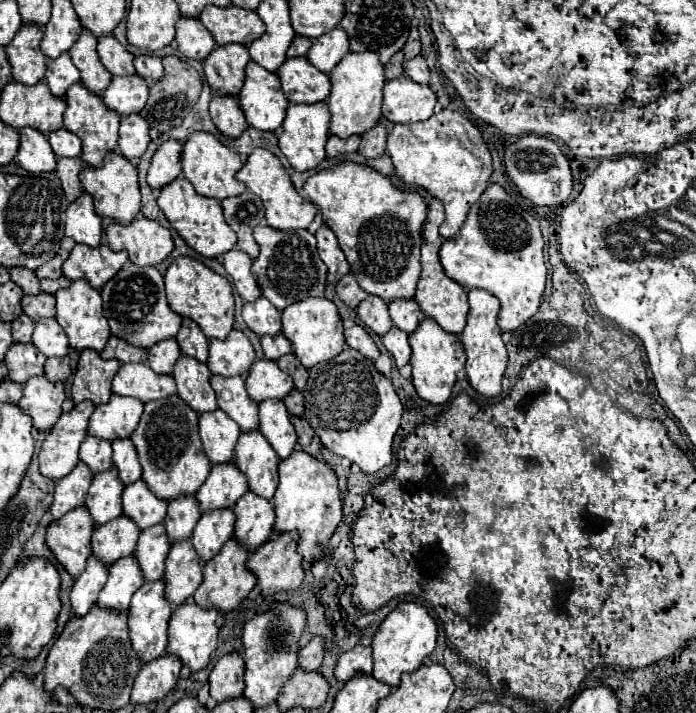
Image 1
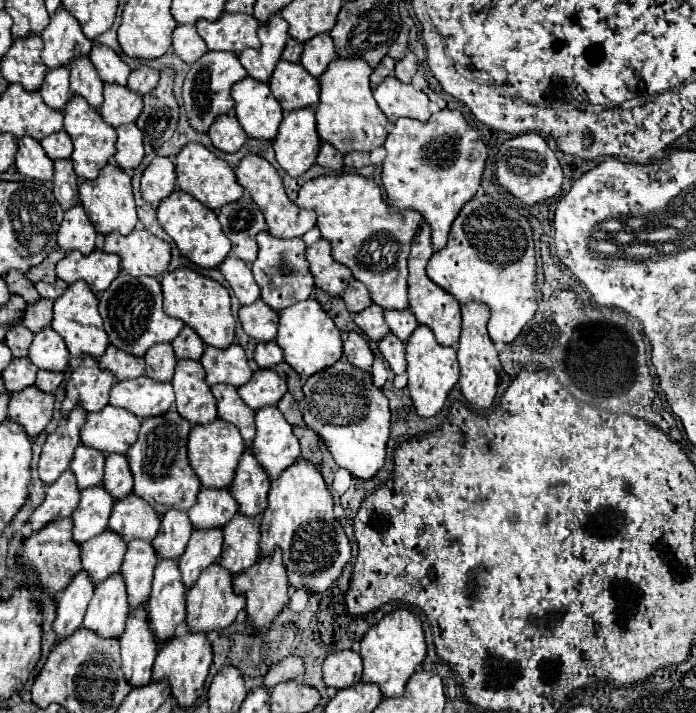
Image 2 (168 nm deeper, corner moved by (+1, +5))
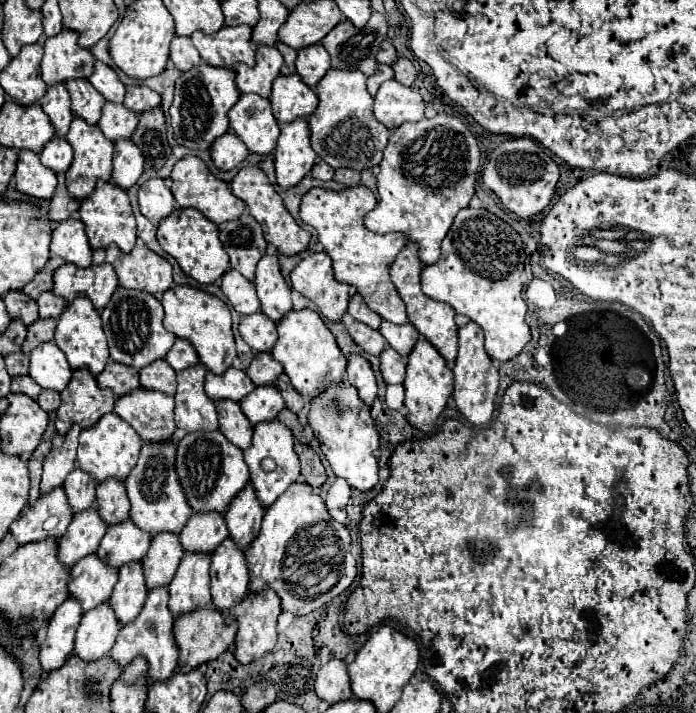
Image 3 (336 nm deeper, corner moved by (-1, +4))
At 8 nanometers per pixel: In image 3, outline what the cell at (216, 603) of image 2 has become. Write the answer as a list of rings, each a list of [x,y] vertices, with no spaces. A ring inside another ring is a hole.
[[[209,603],[203,609],[197,609],[195,613],[187,613],[175,621],[175,645],[179,649],[179,671],[189,673],[191,669],[197,669],[213,659],[217,659],[223,651],[227,651],[237,635],[237,623],[225,623],[225,613],[217,613],[217,609]]]

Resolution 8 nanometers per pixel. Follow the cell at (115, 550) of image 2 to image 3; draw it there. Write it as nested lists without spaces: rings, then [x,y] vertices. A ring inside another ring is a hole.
[[[91,555],[83,557],[71,569],[67,589],[69,597],[77,599],[81,603],[83,613],[87,613],[97,605],[107,603],[115,583],[117,583],[117,569],[111,569],[109,565],[99,561],[97,555]]]

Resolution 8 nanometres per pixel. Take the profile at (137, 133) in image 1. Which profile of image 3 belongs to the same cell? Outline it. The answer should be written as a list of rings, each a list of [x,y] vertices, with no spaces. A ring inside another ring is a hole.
[[[131,139],[115,143],[113,153],[113,183],[123,191],[131,189],[143,173],[143,155]]]

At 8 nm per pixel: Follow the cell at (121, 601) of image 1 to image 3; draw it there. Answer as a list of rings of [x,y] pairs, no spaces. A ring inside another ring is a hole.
[[[109,603],[99,605],[97,609],[85,613],[85,617],[81,619],[75,635],[73,655],[77,655],[85,663],[105,657],[111,651],[119,629],[121,625],[117,623],[117,617]]]

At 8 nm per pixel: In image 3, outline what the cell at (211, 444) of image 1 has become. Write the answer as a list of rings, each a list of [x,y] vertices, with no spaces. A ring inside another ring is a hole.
[[[219,431],[185,433],[177,443],[175,469],[193,513],[225,513],[231,499],[249,481],[249,469],[243,461],[243,451],[229,443]]]

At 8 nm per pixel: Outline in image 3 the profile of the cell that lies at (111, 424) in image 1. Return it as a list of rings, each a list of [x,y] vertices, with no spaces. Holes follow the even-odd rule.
[[[107,413],[97,421],[97,425],[81,431],[79,449],[77,449],[77,465],[81,467],[81,471],[89,473],[95,483],[103,483],[105,479],[125,481],[125,477],[137,465],[141,447],[143,447],[143,441],[137,437],[135,429],[127,421],[117,417],[115,413]]]

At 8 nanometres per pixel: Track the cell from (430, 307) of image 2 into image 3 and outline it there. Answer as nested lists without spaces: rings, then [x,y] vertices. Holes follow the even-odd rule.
[[[407,243],[403,247],[403,251],[397,255],[397,259],[393,261],[391,269],[389,269],[391,281],[397,289],[397,293],[401,295],[405,307],[407,307],[407,317],[409,323],[419,331],[419,335],[423,335],[427,341],[433,343],[435,349],[439,349],[439,355],[445,359],[445,363],[449,367],[455,365],[455,357],[457,357],[457,325],[455,325],[455,311],[445,305],[445,303],[437,303],[429,297],[423,295],[421,285],[419,285],[419,275],[421,275],[421,261],[419,261],[419,247],[415,243]]]

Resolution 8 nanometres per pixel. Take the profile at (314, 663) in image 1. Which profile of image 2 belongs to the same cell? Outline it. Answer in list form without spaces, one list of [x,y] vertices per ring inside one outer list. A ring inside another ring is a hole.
[[[291,654],[291,656],[287,656],[281,662],[271,666],[271,674],[265,674],[263,684],[267,688],[271,688],[271,686],[275,686],[279,682],[287,682],[287,680],[295,680],[295,678],[301,680],[303,678],[303,668],[305,668],[303,658]]]

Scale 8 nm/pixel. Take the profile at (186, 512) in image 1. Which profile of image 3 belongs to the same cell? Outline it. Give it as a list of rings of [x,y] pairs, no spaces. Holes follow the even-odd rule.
[[[159,533],[157,537],[153,537],[151,547],[141,561],[147,591],[151,591],[155,587],[169,585],[177,571],[181,557],[183,557],[183,549],[179,545],[177,535]]]

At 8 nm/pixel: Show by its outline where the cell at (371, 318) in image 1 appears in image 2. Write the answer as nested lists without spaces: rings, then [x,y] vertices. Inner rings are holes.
[[[375,302],[365,308],[363,312],[355,314],[353,316],[355,324],[371,338],[371,340],[381,340],[383,336],[389,334],[389,328],[387,328],[387,322],[383,320],[383,308],[379,308]]]

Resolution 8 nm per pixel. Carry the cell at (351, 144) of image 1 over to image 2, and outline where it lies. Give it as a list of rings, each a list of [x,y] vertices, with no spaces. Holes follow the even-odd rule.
[[[323,142],[321,150],[319,150],[319,156],[317,156],[317,164],[327,166],[331,170],[339,170],[343,166],[343,154],[333,144]]]

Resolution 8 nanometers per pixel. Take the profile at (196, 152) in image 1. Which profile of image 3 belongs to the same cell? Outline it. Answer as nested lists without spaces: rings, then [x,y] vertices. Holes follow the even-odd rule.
[[[183,157],[175,163],[173,171],[171,171],[171,193],[177,201],[177,205],[181,209],[193,207],[199,213],[203,213],[209,221],[213,221],[215,225],[223,225],[225,221],[235,221],[237,217],[241,217],[241,213],[245,211],[245,203],[239,201],[237,197],[233,197],[229,183],[219,181],[217,177],[213,177],[207,169],[207,165],[199,159],[199,157]]]

